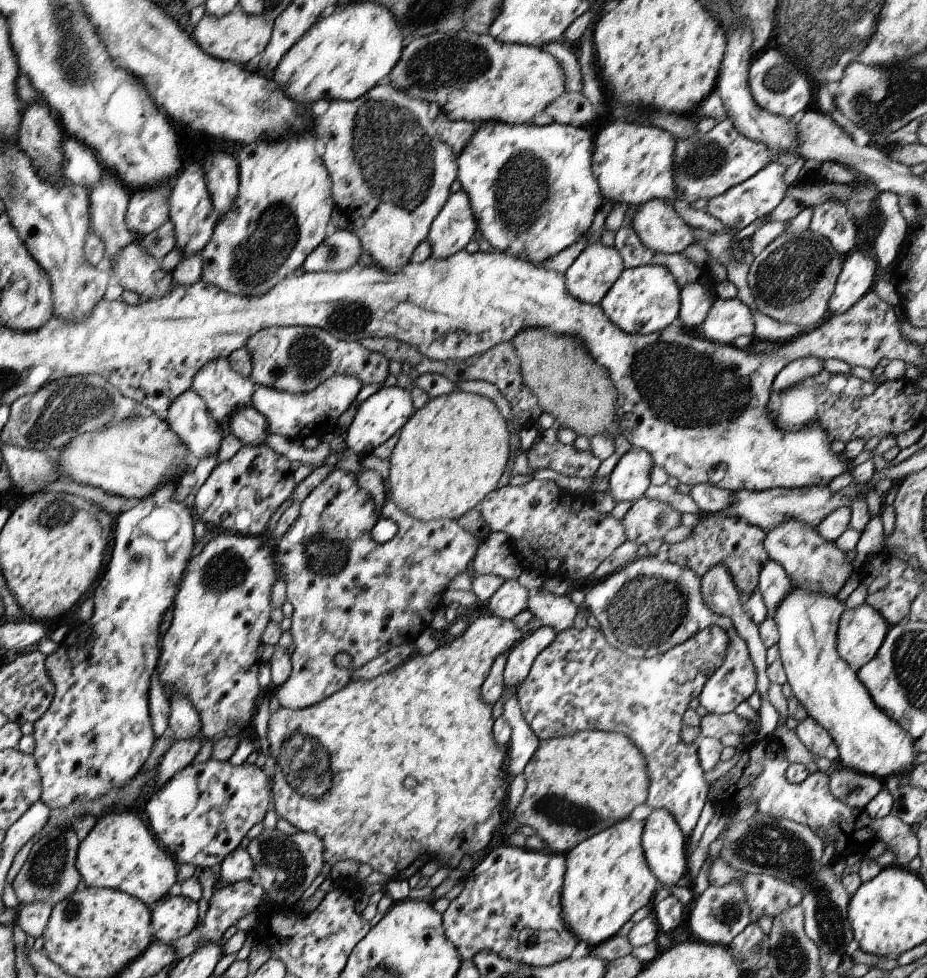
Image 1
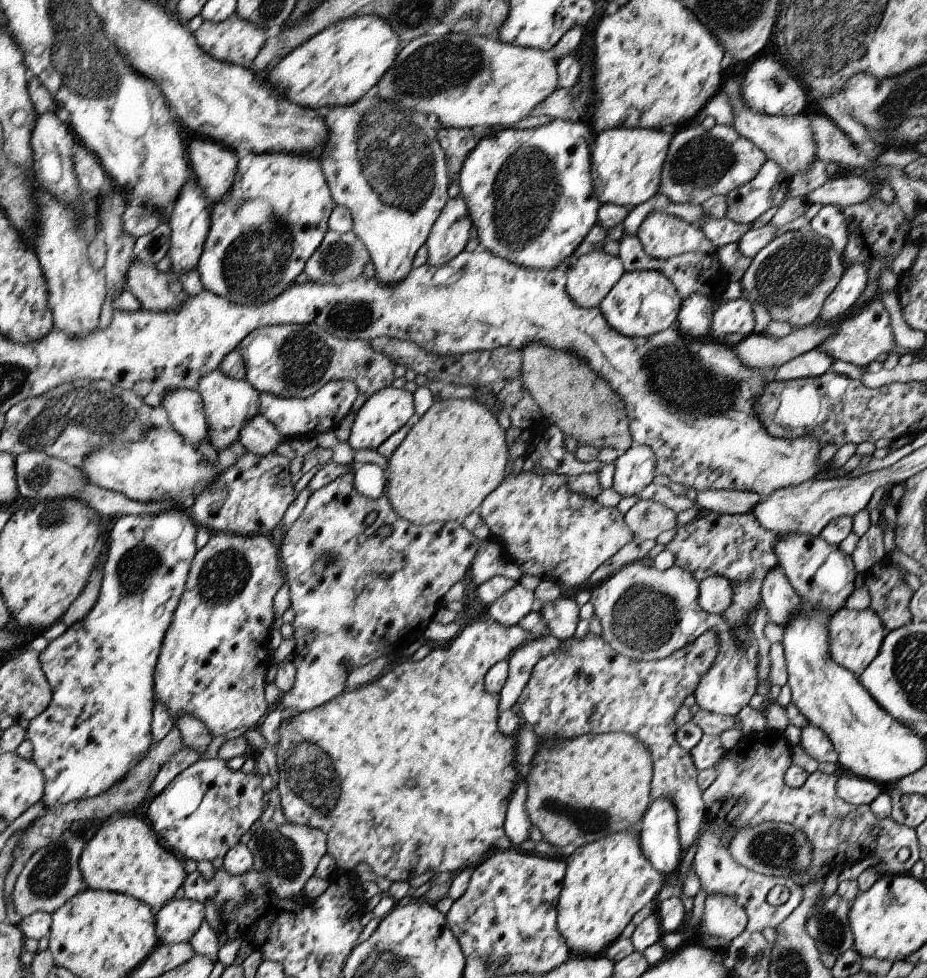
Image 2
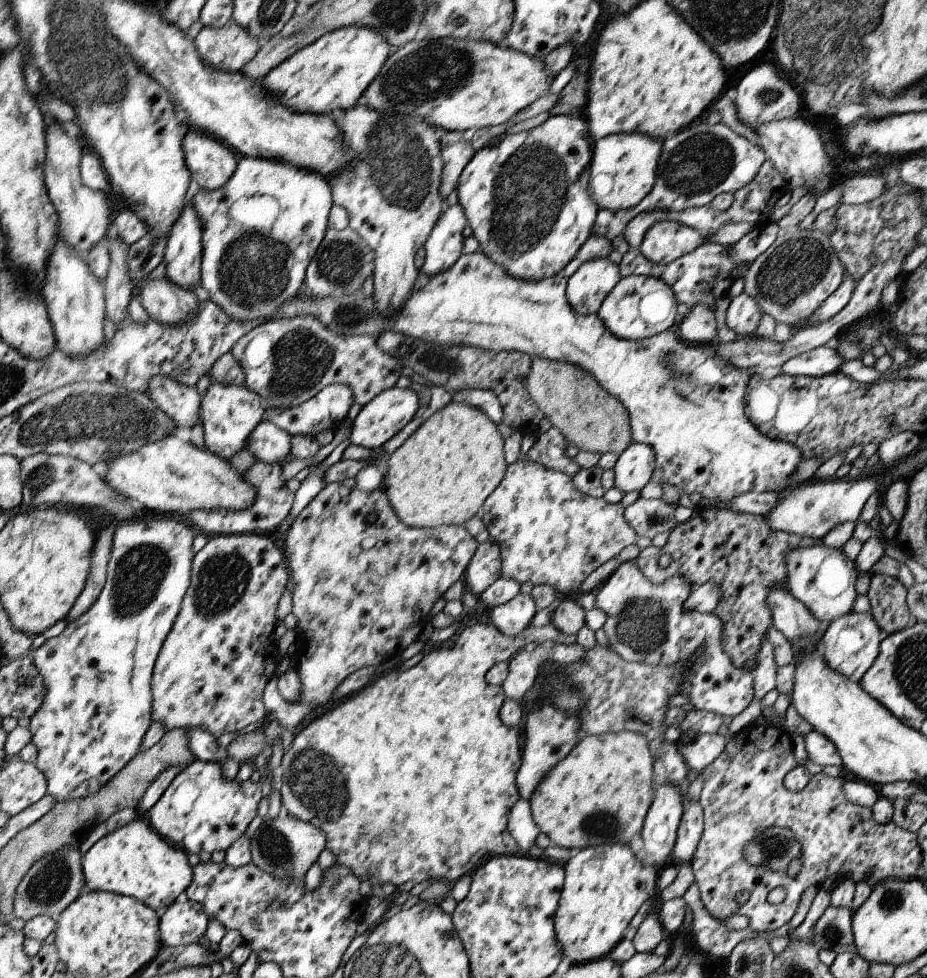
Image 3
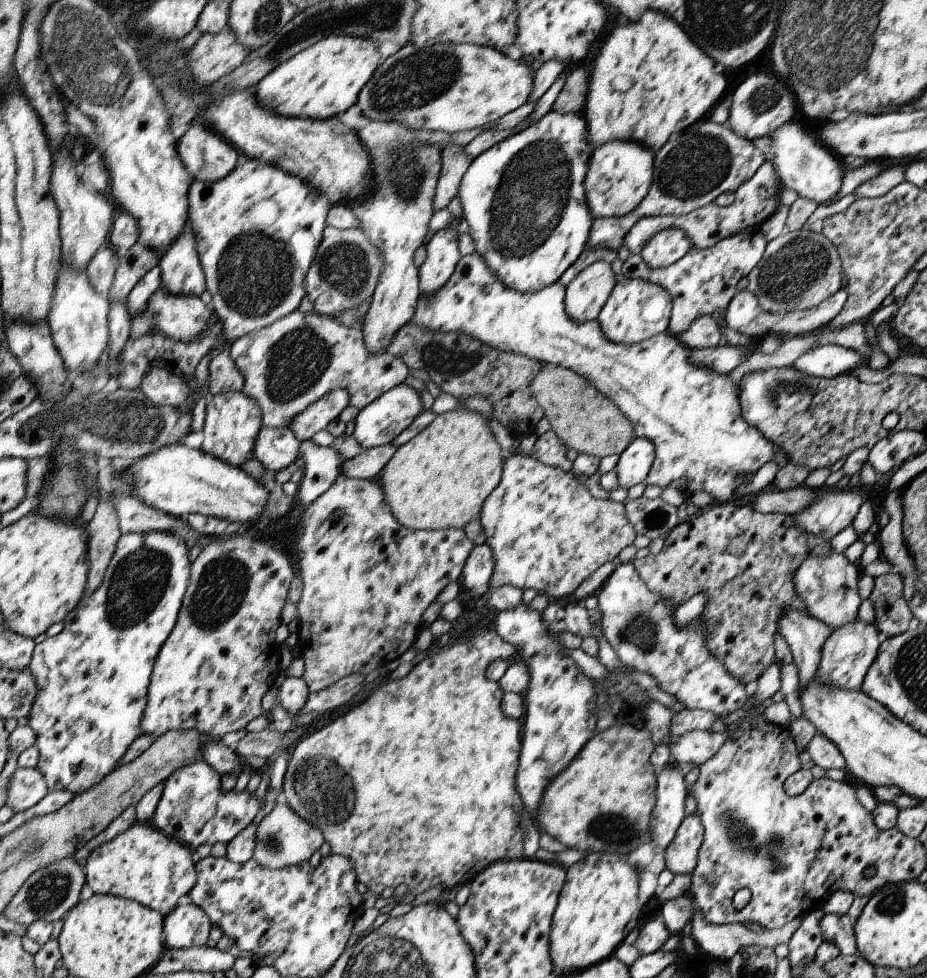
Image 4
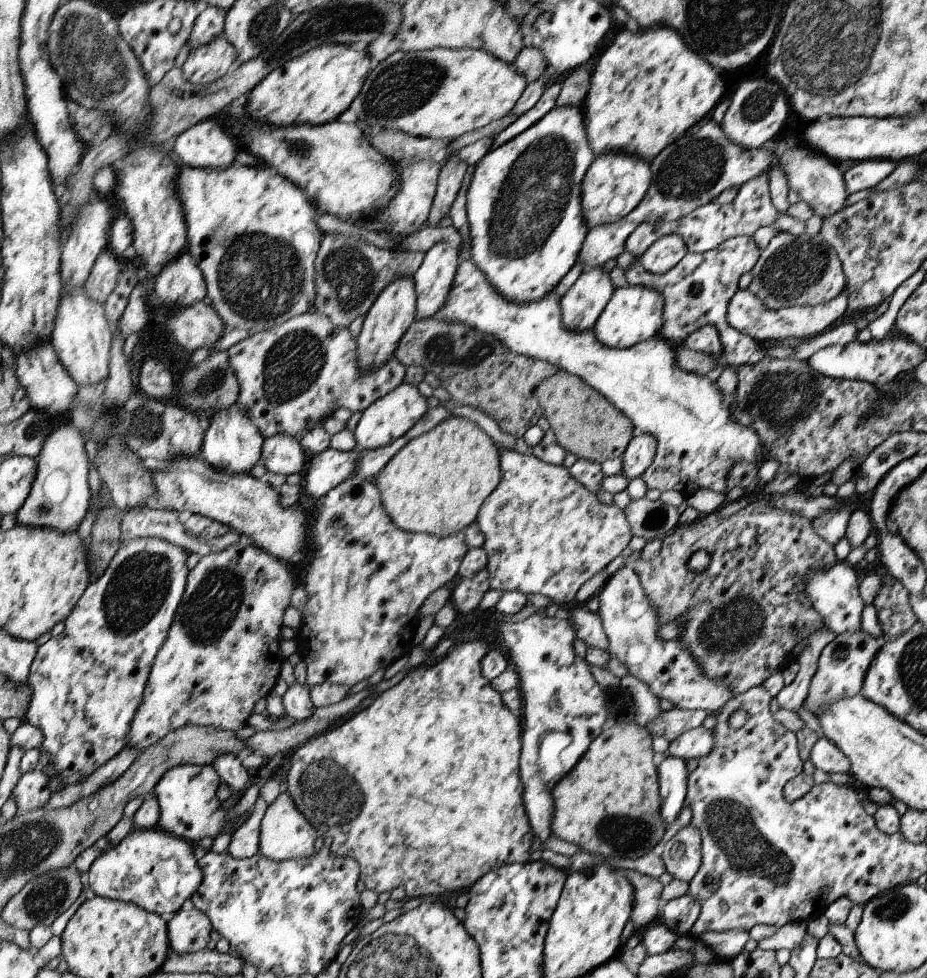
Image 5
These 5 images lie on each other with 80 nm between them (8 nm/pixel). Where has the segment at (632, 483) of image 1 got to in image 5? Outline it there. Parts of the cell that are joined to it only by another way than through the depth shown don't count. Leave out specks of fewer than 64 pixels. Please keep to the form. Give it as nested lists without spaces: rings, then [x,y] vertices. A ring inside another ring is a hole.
[[[648,433],[634,435],[630,446],[621,456],[623,458],[623,474],[629,482],[642,476],[642,473],[652,464],[656,453],[656,437]]]

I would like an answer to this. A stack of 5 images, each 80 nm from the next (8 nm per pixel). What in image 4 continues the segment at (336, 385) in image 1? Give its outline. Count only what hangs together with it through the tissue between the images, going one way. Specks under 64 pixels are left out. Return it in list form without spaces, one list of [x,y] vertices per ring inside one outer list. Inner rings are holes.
[[[346,389],[327,392],[320,400],[311,404],[304,412],[297,414],[288,428],[301,442],[309,440],[318,431],[324,430],[332,420],[350,404],[350,394]]]

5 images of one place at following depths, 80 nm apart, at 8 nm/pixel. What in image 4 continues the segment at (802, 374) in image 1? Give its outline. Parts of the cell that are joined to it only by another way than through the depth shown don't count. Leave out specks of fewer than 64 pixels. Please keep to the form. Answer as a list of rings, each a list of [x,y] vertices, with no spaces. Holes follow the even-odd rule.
[[[822,345],[804,353],[790,367],[815,377],[835,377],[852,374],[859,367],[869,367],[869,360],[856,350],[840,345]]]

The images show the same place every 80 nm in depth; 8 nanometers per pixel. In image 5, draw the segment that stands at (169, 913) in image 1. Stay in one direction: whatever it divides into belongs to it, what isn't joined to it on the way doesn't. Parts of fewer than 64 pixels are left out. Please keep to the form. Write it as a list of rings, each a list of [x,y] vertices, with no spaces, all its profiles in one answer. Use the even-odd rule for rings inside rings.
[[[196,907],[176,912],[169,917],[168,932],[171,947],[181,955],[190,955],[208,948],[212,923],[207,913]]]

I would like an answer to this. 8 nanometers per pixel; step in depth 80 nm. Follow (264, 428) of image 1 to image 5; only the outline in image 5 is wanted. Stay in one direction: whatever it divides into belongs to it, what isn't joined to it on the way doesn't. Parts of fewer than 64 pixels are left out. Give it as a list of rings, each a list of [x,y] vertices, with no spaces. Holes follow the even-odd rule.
[[[274,435],[264,439],[261,463],[268,471],[282,476],[303,475],[308,455],[301,447],[300,439]]]

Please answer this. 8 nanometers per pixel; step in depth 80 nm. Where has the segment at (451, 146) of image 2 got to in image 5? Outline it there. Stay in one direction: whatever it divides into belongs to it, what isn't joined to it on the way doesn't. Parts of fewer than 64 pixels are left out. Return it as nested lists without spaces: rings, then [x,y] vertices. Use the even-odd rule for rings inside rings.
[[[457,157],[448,158],[439,172],[438,190],[434,206],[427,218],[430,227],[439,227],[440,220],[449,215],[452,203],[462,188],[468,165]]]

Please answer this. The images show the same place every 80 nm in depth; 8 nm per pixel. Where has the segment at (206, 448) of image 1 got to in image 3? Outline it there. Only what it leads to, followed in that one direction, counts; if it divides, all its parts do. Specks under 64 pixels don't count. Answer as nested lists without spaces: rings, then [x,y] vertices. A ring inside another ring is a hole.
[[[153,376],[147,394],[177,426],[191,428],[199,416],[202,399],[196,388],[183,385],[171,376]]]

